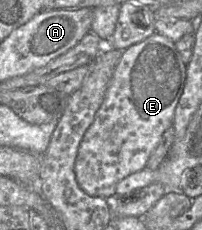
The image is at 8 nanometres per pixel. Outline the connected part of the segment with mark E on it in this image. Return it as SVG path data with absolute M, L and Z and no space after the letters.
M159 33L122 51L104 100L78 148L74 171L85 193L109 199L116 195L119 181L146 168L163 133L173 125L186 68L174 42Z

